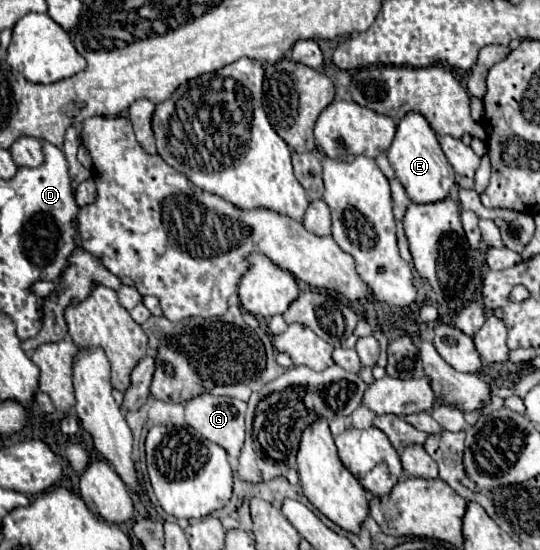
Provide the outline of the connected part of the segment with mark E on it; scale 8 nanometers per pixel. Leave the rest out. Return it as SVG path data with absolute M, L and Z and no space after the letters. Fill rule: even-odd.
M410 111L398 121L396 137L394 137L390 149L386 151L386 155L396 171L396 177L400 179L408 197L414 203L434 203L434 201L440 201L450 195L456 173L454 173L452 165L448 163L446 155L438 143L438 137L424 115Z

